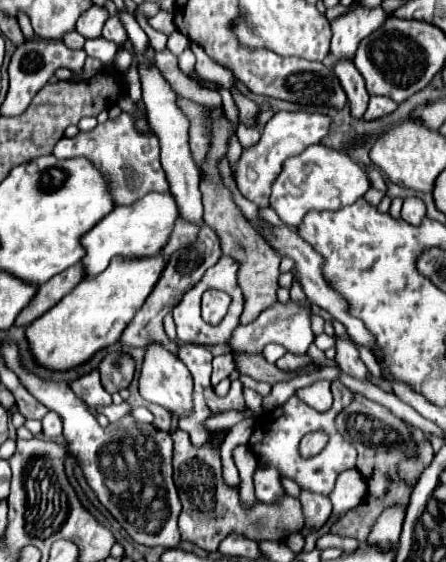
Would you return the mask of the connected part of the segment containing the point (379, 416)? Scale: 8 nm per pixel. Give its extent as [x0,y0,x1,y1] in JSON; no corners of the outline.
[331,394,417,544]

